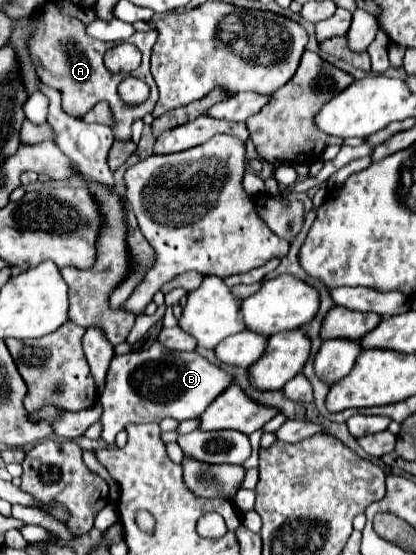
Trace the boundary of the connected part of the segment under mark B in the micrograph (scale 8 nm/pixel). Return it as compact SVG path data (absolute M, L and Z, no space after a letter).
M154 342L144 352L114 356L108 370L106 388L99 396L102 402L102 440L116 446L114 438L128 422L160 422L174 418L178 422L198 418L208 404L230 386L232 378L218 366L212 366L196 352L170 352Z

